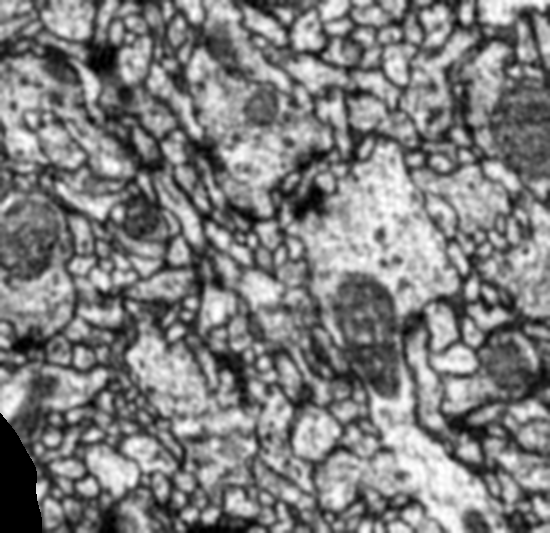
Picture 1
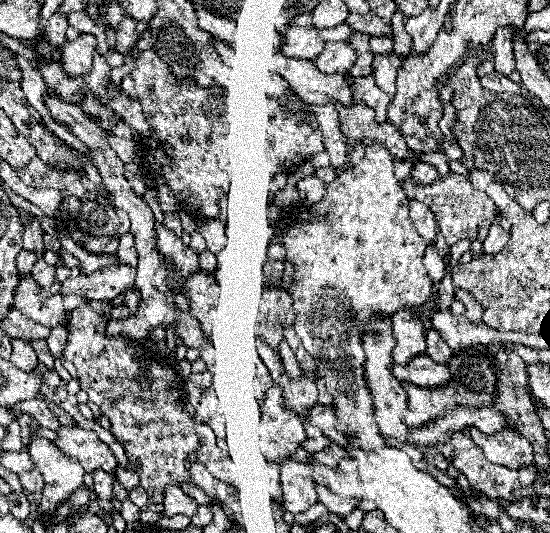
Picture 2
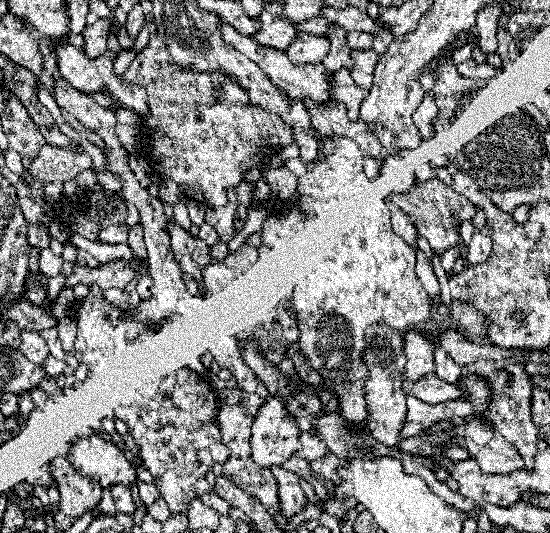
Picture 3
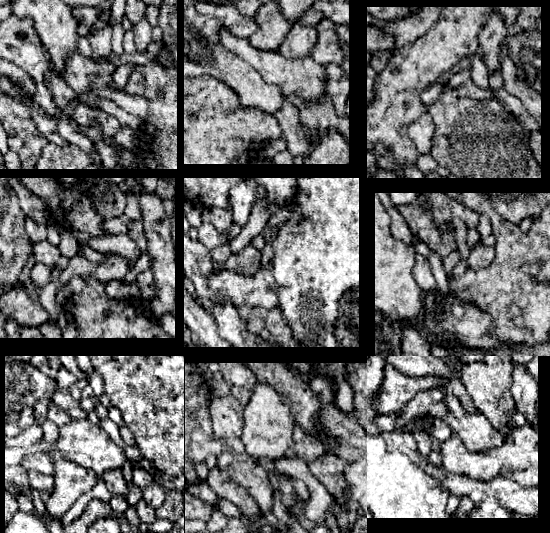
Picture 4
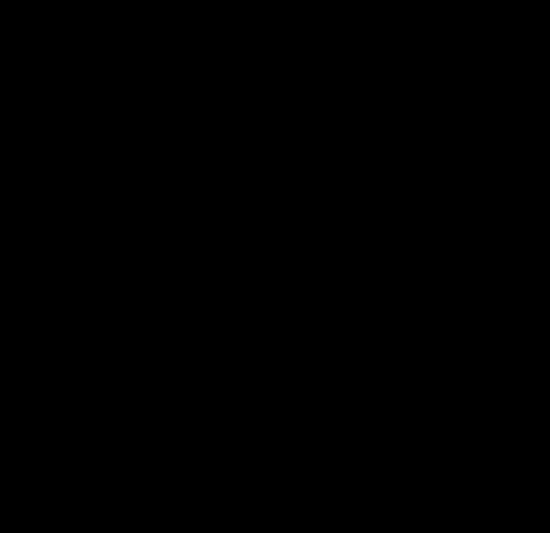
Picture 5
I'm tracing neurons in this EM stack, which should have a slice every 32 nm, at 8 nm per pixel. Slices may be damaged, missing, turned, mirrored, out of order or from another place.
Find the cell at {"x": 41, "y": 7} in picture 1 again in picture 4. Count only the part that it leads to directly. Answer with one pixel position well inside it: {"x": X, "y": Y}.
{"x": 57, "y": 28}

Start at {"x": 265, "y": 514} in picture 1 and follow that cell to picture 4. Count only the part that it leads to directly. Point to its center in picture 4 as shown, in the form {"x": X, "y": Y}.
{"x": 219, "y": 521}

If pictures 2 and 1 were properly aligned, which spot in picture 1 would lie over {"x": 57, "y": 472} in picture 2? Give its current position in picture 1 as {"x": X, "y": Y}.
{"x": 113, "y": 478}

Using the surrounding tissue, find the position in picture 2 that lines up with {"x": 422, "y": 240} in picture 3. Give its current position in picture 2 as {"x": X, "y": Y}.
{"x": 436, "y": 231}

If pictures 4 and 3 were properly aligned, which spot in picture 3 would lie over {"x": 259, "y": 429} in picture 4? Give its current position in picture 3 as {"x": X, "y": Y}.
{"x": 267, "y": 434}

